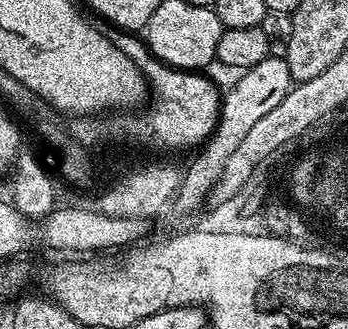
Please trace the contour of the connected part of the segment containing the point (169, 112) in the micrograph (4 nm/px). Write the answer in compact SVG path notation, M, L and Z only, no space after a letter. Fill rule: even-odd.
M127 33L119 43L120 48L125 48L132 56L132 60L149 71L148 78L153 79L153 87L161 91L161 99L157 99L157 135L161 135L161 143L169 143L169 153L179 151L192 152L209 142L210 135L217 130L217 121L221 118L222 92L217 92L217 87L205 76L205 73L186 71L170 67L151 54L148 46L136 34ZM193 147L193 148L192 148Z

